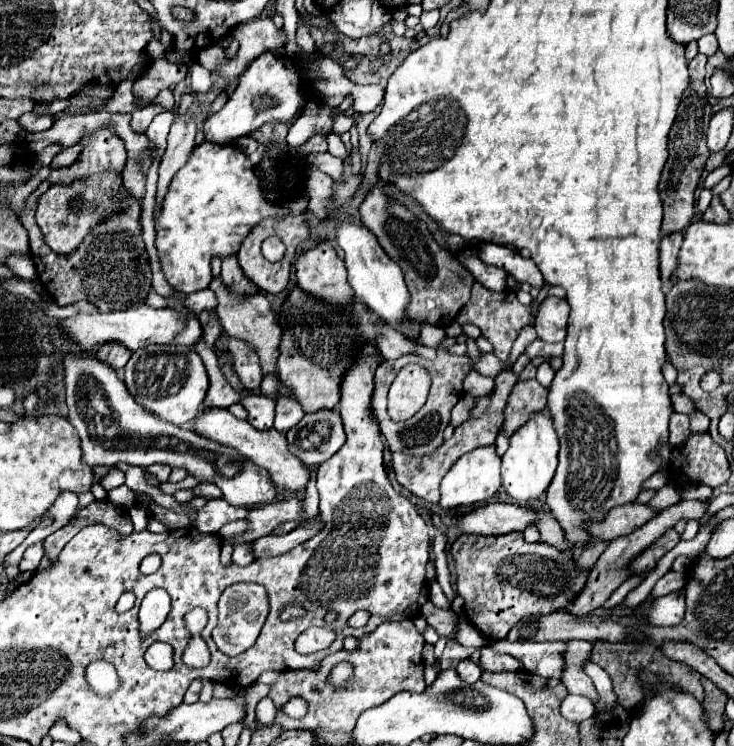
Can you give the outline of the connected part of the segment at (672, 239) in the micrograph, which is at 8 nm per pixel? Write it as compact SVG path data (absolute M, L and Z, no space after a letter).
M665 234L661 240L661 250L659 250L659 262L661 262L661 282L667 288L671 288L671 274L677 268L677 256L683 244L683 234Z

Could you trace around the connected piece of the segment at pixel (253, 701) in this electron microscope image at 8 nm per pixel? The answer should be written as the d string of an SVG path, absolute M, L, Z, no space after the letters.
M254 683L245 689L245 697L247 702L247 711L243 724L251 726L255 721L255 708L257 703L269 694L269 686L262 683Z

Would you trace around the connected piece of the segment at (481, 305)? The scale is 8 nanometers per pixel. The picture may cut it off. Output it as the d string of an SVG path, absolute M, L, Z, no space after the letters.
M475 284L473 286L473 292L471 292L471 300L467 302L467 306L459 312L457 316L457 322L459 324L475 324L481 328L483 332L483 338L487 338L493 348L495 348L495 356L499 356L501 360L507 360L509 358L509 352L511 352L511 346L519 334L519 330L523 326L529 326L533 324L533 308L531 306L523 306L515 292L513 290L503 290L503 292L491 292L487 290L485 286L481 284Z

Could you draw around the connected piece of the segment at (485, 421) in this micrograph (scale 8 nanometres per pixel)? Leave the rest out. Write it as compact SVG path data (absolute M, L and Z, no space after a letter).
M505 370L501 372L497 378L495 378L495 392L487 398L479 398L475 408L471 410L471 418L461 424L459 428L455 428L453 436L449 440L443 442L443 446L439 446L437 450L433 450L433 454L425 454L421 458L417 456L407 456L407 454L399 454L395 452L393 454L393 470L397 474L397 482L409 490L413 496L417 498L423 498L427 500L429 504L437 504L439 502L439 482L443 480L443 476L449 472L449 468L463 456L467 454L469 450L475 450L475 448L481 448L481 446L489 446L489 444L495 444L495 438L497 438L497 432L499 432L499 426L503 422L503 408L505 408L505 402L511 394L511 388L513 384L517 382L517 374L511 372L511 370Z

